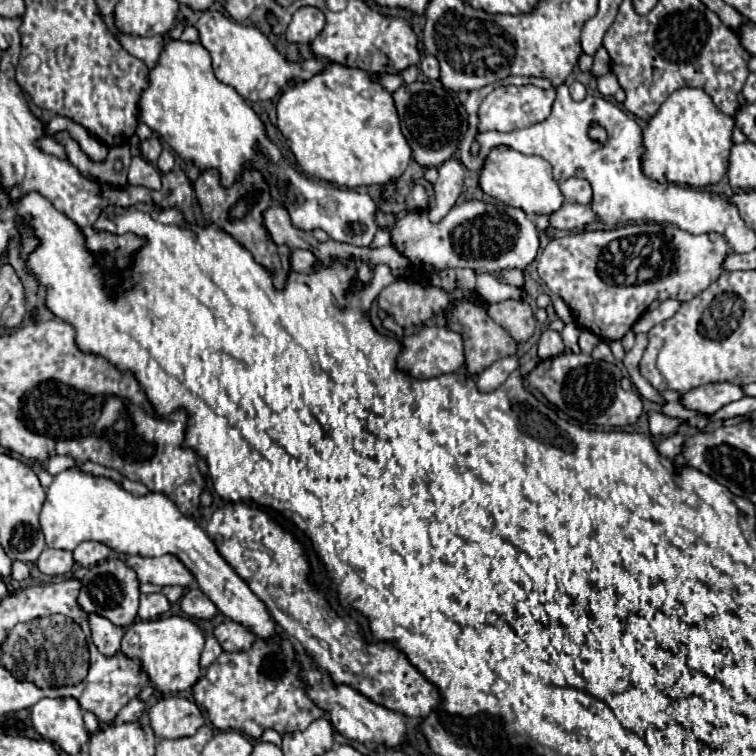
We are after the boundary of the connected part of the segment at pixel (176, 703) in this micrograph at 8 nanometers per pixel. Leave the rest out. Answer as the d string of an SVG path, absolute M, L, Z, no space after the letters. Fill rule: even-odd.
M162 698L150 708L150 724L158 738L194 736L206 724L200 708L188 698Z

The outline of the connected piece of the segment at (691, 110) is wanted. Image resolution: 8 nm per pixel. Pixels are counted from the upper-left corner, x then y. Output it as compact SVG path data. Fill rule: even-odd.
M680 88L668 96L642 130L642 172L660 184L702 188L726 176L734 118L722 114L712 98L698 88Z

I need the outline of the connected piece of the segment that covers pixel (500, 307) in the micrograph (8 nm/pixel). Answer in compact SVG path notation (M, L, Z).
M506 300L498 304L490 304L488 316L496 324L502 324L502 328L506 328L506 332L518 344L526 342L534 334L534 328L536 328L536 318L526 302Z

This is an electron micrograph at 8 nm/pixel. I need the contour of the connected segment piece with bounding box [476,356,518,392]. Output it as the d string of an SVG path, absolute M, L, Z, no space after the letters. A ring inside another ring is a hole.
M516 356L496 360L492 366L488 366L488 368L476 378L478 390L480 390L480 392L492 392L494 388L502 386L504 380L510 376L510 372L514 372L516 368L518 368Z

